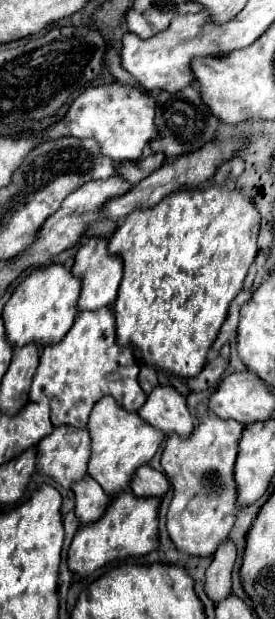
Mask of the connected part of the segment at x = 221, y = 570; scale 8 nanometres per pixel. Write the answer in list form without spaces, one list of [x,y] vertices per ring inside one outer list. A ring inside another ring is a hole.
[[[231,539],[223,541],[223,545],[219,545],[219,549],[215,551],[213,563],[209,565],[205,577],[205,591],[207,595],[217,603],[225,597],[229,597],[231,593],[231,571],[237,559],[237,549],[235,543]]]

